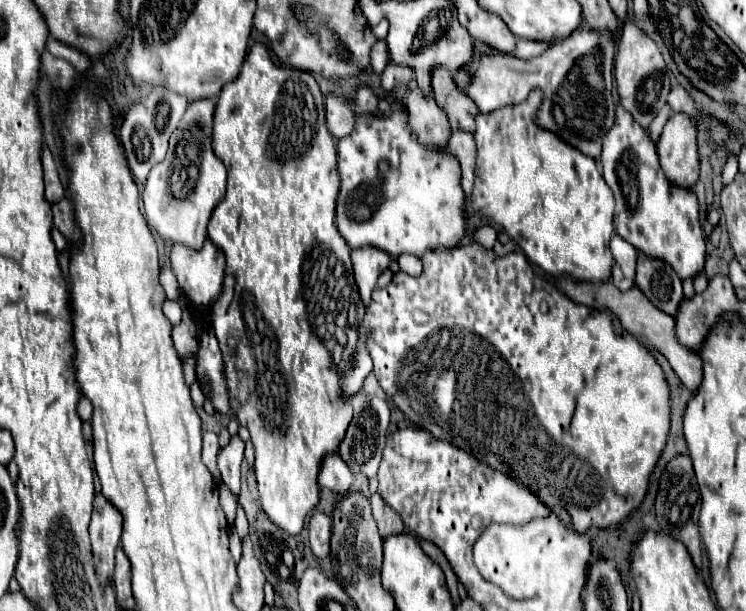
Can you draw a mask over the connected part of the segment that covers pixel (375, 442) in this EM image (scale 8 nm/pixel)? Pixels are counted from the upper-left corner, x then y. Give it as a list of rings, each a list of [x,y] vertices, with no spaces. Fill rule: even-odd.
[[[357,392],[349,400],[353,402],[351,404],[351,408],[353,408],[353,422],[349,424],[347,434],[341,440],[341,444],[339,444],[339,456],[351,468],[353,474],[365,474],[365,476],[373,478],[373,476],[377,476],[379,462],[381,462],[381,456],[383,456],[383,446],[385,446],[385,440],[387,440],[387,434],[389,434],[391,410],[389,410],[385,400],[381,400],[377,396],[365,396],[365,392]],[[369,412],[371,412],[371,416],[365,418],[365,414],[369,414]]]

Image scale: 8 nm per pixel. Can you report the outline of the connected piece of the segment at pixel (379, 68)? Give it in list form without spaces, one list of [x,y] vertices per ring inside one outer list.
[[[379,40],[373,50],[371,50],[371,68],[381,74],[385,70],[385,66],[389,64],[389,54],[387,54],[387,42]]]

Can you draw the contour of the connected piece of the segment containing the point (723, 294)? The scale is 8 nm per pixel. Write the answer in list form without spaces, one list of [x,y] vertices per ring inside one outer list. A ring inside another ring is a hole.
[[[709,286],[705,292],[685,298],[677,310],[675,336],[689,350],[699,350],[709,328],[721,314],[727,314],[727,288]],[[711,288],[711,292],[709,292]],[[711,294],[711,298],[709,298]]]

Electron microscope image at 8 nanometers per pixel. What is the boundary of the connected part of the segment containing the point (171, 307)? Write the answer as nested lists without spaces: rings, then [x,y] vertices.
[[[166,300],[163,305],[163,310],[165,315],[173,325],[180,323],[182,318],[182,308],[176,301]]]

